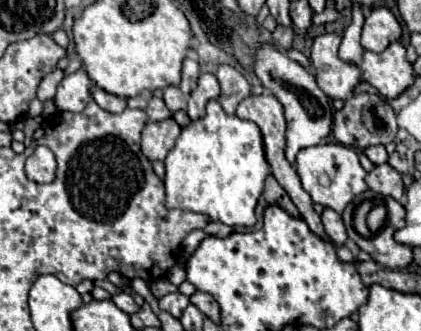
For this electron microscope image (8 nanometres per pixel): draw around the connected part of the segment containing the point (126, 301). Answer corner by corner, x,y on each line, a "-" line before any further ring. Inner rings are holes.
118,294
118,296
112,296
112,302
120,308
120,310
124,310
126,314
134,314
136,310
140,310
140,306
134,302
134,298
132,296
128,296
128,294

